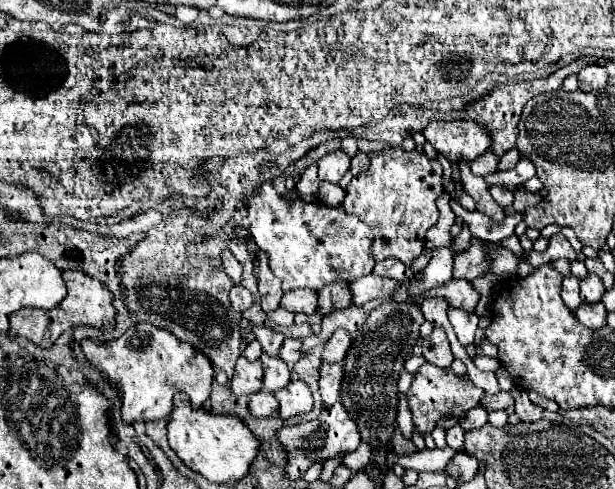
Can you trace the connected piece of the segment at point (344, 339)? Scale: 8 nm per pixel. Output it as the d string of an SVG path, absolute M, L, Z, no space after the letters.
M336 330L332 334L332 338L326 342L324 346L324 354L322 354L322 360L324 362L342 362L346 358L346 352L352 344L352 336L346 332L346 330Z

